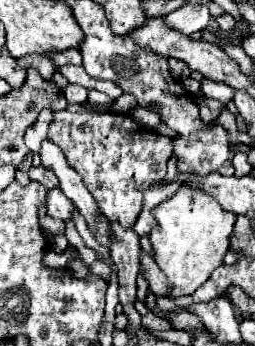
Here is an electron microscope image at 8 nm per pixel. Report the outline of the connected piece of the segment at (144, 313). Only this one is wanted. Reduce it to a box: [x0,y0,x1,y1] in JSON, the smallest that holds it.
[135,302,173,330]

